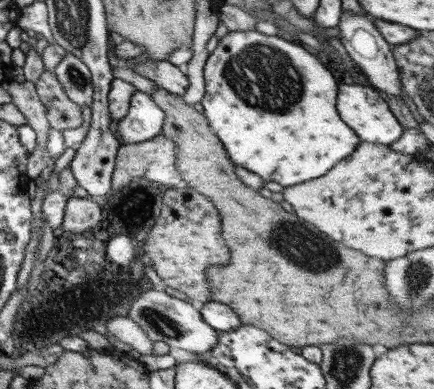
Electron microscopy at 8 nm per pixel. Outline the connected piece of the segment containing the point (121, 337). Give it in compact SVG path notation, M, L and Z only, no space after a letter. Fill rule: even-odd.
M127 315L115 317L107 322L105 330L118 339L121 343L129 345L131 349L136 349L142 359L149 361L153 356L153 341L148 335Z

